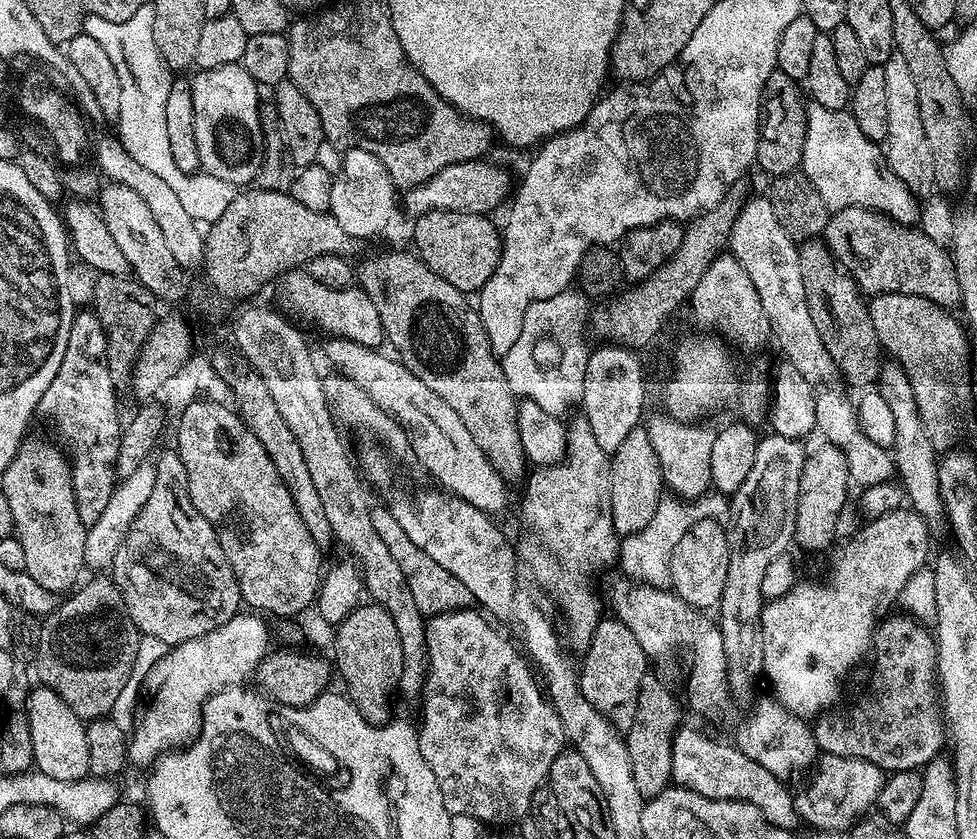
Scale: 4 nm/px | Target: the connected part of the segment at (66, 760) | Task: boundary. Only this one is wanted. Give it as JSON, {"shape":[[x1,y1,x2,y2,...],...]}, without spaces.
{"shape":[[36,686,29,691,28,725,32,743,32,759,35,771,50,774,59,780,83,780,89,775,90,746,86,746,86,724,54,690]]}

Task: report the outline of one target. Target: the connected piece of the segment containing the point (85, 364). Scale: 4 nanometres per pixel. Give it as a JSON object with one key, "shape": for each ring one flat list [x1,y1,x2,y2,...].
{"shape":[[77,311,70,326,70,338,66,338,62,366,58,366,58,374,54,374,50,386,46,386,46,394,42,394,36,407,37,417,48,416,56,431,55,439,61,445,68,444,66,452,72,466,72,489,78,518,82,518,86,526,98,522,118,483,114,465,118,458,122,419,116,413,118,390,110,378,107,349,106,334,95,311]]}

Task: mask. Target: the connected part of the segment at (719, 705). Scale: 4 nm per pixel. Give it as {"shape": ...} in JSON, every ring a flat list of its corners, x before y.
{"shape":[[619,578,612,584,612,608,614,611,615,619,622,621,623,624,628,627,630,634,634,634,634,638,638,638,638,646,642,646,642,650,649,658,656,658,656,655,660,656,672,656,675,652,685,652,688,655,688,700,686,696,686,704,689,709,693,708,700,716,716,716,724,707,728,704,730,699,730,693,728,690,728,663,726,662,726,654,724,653,724,647,722,646,722,634,720,633,720,625,715,619,712,620,711,615,705,614,698,608,692,608,682,598,676,596,674,591,665,590,663,588,652,588,649,584,637,584,627,578]]}

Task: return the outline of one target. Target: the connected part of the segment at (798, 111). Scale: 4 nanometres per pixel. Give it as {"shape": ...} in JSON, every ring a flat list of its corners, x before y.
{"shape":[[779,70,772,72,770,78,766,78,764,87,764,98,760,106,760,137,756,147,755,163,760,164,764,172,769,172,769,177,785,176,797,171,802,162,802,150,806,142,806,96,801,85,797,81,790,79]]}

